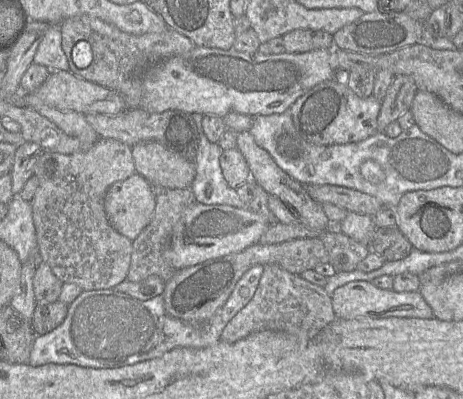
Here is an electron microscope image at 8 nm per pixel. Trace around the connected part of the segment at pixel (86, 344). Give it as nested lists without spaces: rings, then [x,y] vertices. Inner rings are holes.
[[[256,265],[246,271],[236,283],[225,304],[202,325],[192,325],[170,316],[165,310],[164,298],[158,295],[148,301],[136,299],[128,294],[114,289],[83,291],[68,305],[67,316],[53,331],[35,337],[30,352],[28,364],[39,367],[45,364],[72,364],[90,368],[119,368],[142,361],[159,358],[175,348],[192,347],[205,348],[220,341],[221,334],[231,319],[243,309],[253,298],[264,266]],[[248,288],[249,296],[242,298],[241,289]]]

